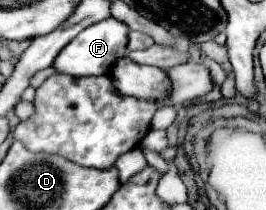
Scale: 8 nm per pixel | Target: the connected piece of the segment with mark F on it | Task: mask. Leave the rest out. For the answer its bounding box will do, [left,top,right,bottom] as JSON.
[53,18,129,76]

